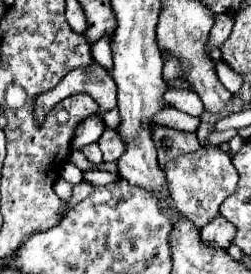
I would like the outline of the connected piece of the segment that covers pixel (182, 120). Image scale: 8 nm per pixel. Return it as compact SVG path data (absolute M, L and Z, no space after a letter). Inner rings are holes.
M165 107L159 115L157 115L157 121L167 121L167 127L173 127L173 129L183 129L183 131L197 131L199 123L195 117L189 117L173 107Z

